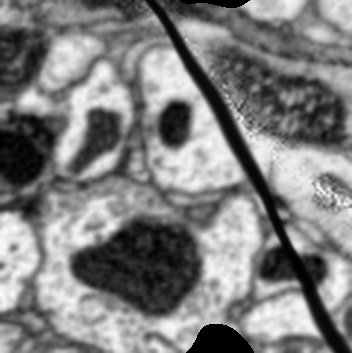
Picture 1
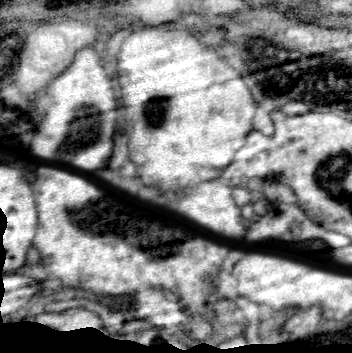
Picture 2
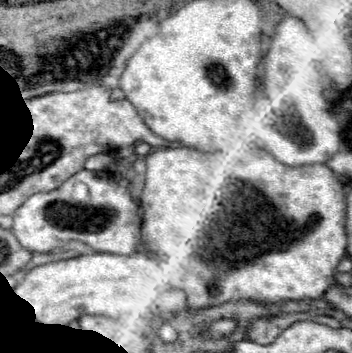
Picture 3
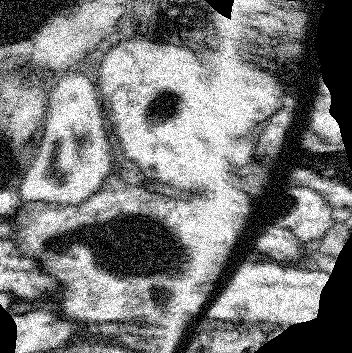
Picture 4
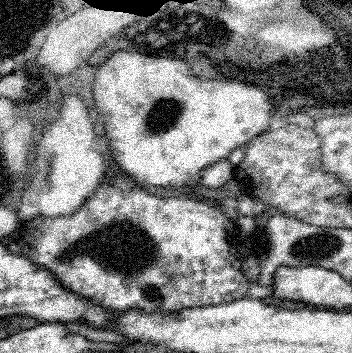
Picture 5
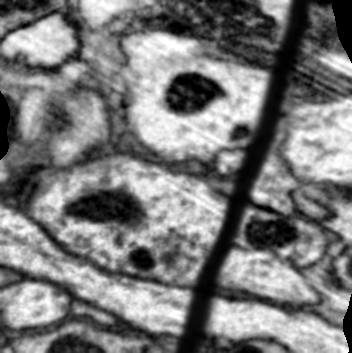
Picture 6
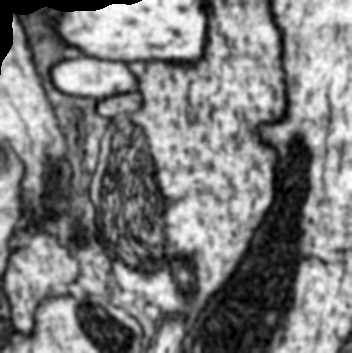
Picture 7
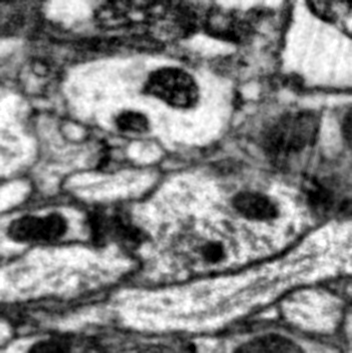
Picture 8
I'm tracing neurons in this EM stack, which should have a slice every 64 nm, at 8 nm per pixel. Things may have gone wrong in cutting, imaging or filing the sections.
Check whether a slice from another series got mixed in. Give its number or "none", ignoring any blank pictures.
7

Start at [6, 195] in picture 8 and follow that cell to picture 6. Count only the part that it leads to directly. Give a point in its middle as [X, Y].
[314, 211]

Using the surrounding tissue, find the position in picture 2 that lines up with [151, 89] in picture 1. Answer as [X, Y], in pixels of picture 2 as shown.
[131, 81]

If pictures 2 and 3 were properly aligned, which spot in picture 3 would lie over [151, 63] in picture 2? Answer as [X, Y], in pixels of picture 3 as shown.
[225, 33]

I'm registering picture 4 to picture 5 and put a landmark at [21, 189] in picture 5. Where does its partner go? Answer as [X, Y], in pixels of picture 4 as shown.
[24, 173]

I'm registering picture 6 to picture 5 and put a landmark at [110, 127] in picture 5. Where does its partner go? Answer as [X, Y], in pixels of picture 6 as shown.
[126, 97]

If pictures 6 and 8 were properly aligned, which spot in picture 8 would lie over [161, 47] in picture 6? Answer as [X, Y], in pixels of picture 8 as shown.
[204, 46]

